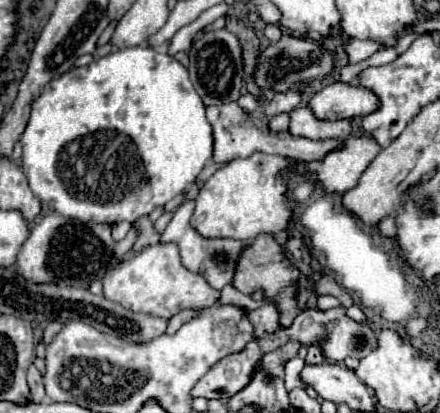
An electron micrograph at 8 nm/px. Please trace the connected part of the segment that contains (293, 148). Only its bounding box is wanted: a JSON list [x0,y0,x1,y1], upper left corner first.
[206,103,338,161]

